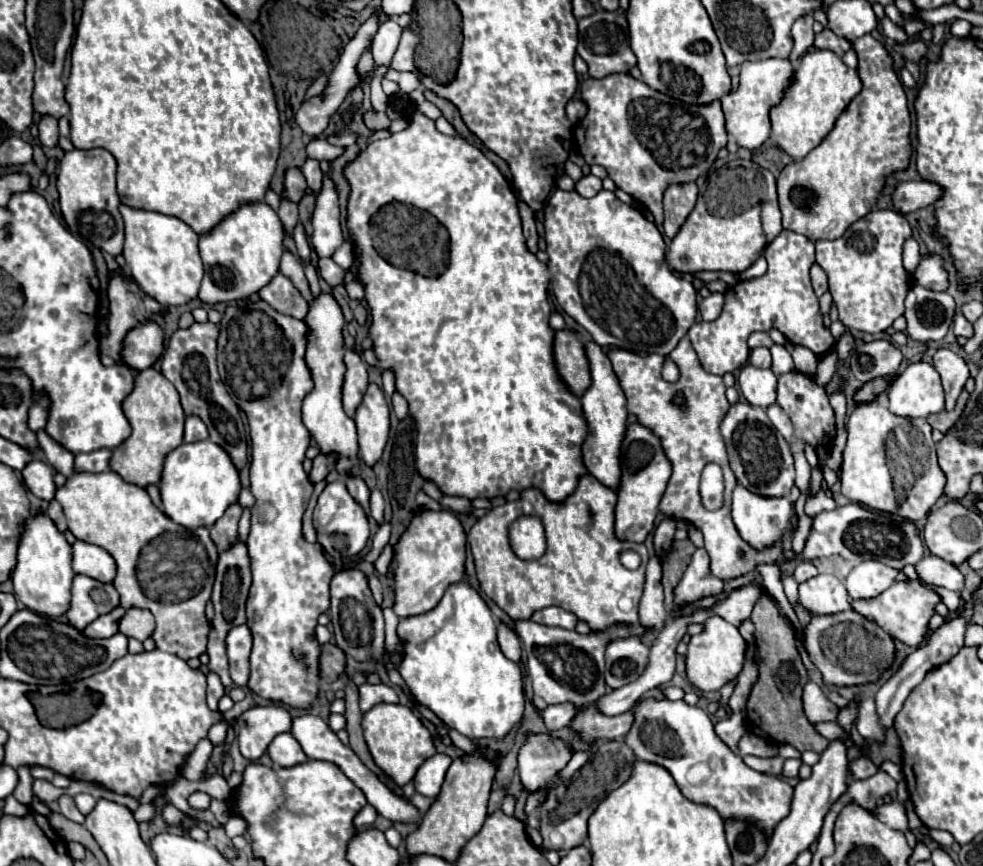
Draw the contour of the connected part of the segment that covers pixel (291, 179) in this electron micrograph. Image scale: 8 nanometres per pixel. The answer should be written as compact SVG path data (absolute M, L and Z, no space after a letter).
M288 169L280 197L286 199L286 201L298 203L304 197L304 193L306 193L306 179L304 179L302 171L300 169Z

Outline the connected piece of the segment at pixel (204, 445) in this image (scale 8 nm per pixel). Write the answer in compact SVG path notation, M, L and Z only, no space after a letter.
M210 439L196 443L182 443L168 453L160 481L164 513L186 529L212 527L224 511L238 501L242 483L230 455Z

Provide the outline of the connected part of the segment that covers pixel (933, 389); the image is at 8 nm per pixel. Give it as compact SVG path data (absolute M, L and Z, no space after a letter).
M926 361L910 363L896 377L896 381L892 381L888 397L888 409L894 415L902 417L928 417L944 409L944 391L940 385L940 375Z

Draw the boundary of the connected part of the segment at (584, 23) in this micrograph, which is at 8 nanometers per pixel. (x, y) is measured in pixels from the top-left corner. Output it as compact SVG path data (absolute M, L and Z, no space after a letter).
M596 9L592 15L578 21L578 55L586 61L588 73L594 79L602 79L610 73L622 73L630 71L636 65L636 57L630 49L628 41L628 23L626 23L626 11L604 11Z

